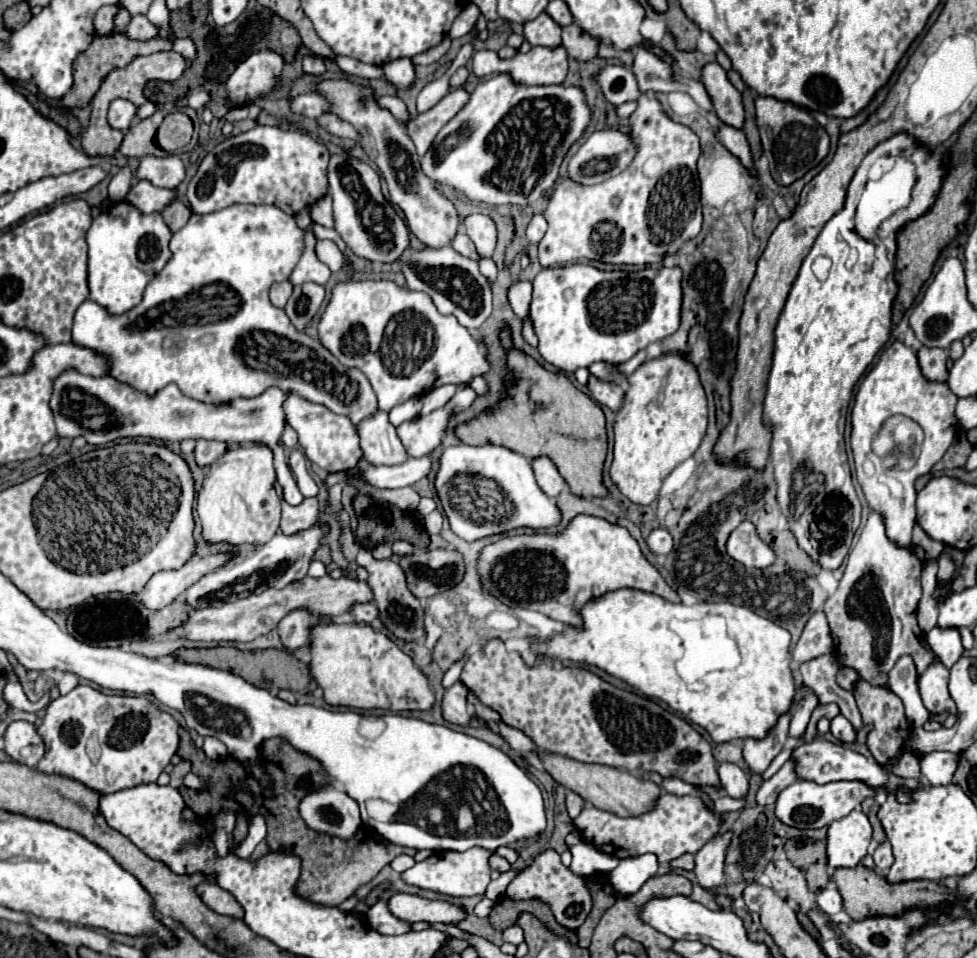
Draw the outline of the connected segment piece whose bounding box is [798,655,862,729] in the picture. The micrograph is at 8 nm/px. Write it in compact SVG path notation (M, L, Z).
M820 655L818 659L810 659L798 665L798 673L802 681L818 695L820 703L836 703L842 715L854 725L854 729L860 729L862 719L854 703L854 695L836 683L838 671L840 665L834 655Z

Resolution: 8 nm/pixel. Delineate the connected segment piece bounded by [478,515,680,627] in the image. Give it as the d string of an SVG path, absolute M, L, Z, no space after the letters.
M578 515L562 535L514 535L484 547L478 571L484 591L508 607L540 611L556 621L578 627L582 603L606 595L606 591L638 589L678 603L678 593L664 581L658 569L642 555L626 527L600 517Z

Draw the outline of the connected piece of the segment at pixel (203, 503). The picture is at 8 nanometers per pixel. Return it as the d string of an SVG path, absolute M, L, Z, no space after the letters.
M240 447L214 461L198 493L198 517L202 521L204 539L208 543L228 541L232 545L268 543L280 527L282 507L282 501L272 487L274 479L276 473L272 465L272 451L268 447Z

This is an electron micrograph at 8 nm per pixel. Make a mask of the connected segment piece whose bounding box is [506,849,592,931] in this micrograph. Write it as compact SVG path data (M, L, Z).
M552 849L534 857L534 861L512 879L512 883L506 889L506 895L514 901L534 899L534 897L546 901L550 905L556 921L562 927L572 929L572 931L576 931L584 923L584 919L588 917L588 913L592 909L592 895L590 895L590 889L586 887L584 877L574 875L568 867L564 867L560 861L560 855Z

